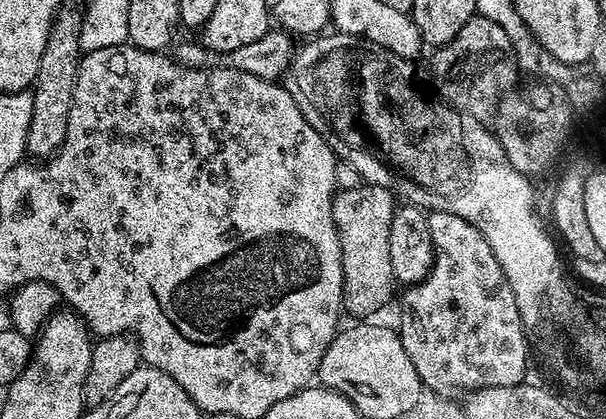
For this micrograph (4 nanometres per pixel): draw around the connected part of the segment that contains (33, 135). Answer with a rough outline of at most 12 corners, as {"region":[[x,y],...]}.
{"region":[[79,21],[52,23],[31,87],[26,151],[66,140],[82,57]]}

